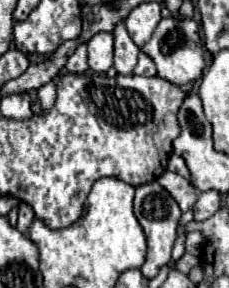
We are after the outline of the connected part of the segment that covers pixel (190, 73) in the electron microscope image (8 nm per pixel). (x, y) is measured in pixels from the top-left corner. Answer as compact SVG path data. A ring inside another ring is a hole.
M167 17L159 21L153 37L141 47L141 51L153 59L161 79L167 79L169 83L175 83L175 85L187 85L199 79L205 69L205 59L203 59L205 51L197 43L201 43L201 37L199 37L199 27L193 19L175 21Z

